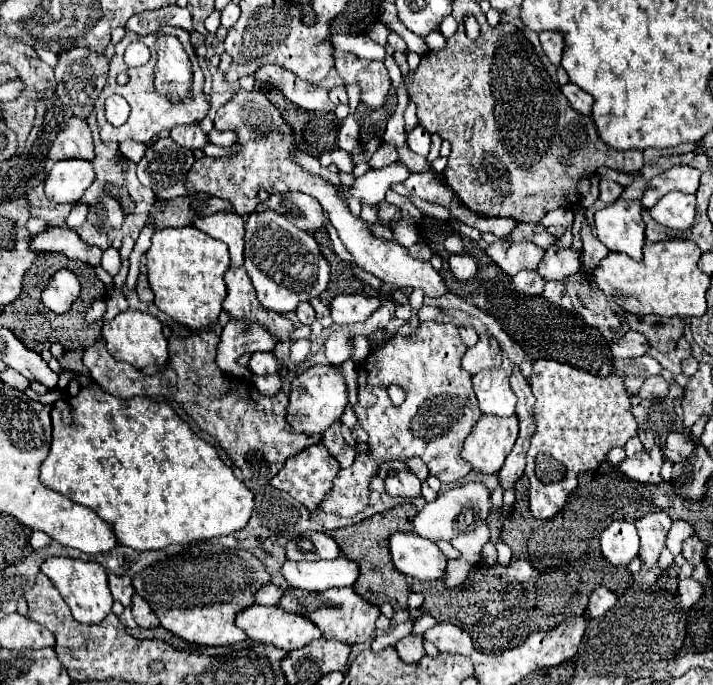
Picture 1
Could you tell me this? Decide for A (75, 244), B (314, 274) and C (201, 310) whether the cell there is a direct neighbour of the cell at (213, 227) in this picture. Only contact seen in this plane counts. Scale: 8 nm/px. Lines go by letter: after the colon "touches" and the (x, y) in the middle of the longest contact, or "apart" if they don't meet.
A: apart
B: touches (243, 243)
C: touches (217, 239)

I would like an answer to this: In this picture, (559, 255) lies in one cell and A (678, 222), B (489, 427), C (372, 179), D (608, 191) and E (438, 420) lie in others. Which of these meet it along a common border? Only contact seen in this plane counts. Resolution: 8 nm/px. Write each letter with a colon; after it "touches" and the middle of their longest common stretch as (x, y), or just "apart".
A: apart
B: apart
C: apart
D: apart
E: apart

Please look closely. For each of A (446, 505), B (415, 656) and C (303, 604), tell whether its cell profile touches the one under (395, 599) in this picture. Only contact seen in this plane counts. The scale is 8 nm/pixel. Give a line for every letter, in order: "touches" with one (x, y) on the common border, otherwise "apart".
A: touches (412, 521)
B: apart
C: touches (363, 598)

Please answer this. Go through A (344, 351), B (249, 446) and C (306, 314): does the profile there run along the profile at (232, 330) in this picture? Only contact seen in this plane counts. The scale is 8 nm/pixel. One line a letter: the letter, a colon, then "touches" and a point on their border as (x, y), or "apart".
A: apart
B: touches (223, 370)
C: apart

